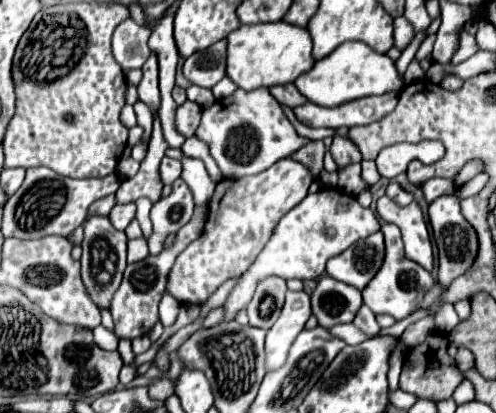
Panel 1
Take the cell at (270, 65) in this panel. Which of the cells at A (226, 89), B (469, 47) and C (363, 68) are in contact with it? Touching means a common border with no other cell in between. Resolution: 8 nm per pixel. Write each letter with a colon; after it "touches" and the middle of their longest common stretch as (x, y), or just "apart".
A: touches (232, 80)
B: apart
C: touches (305, 72)

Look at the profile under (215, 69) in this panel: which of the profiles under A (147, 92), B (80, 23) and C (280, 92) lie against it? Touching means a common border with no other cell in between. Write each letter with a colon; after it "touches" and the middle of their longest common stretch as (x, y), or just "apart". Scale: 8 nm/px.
A: apart
B: apart
C: apart

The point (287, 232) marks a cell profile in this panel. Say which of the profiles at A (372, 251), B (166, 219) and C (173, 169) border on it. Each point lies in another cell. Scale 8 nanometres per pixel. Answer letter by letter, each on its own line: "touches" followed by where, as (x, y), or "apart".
A: touches (347, 248)
B: apart
C: apart

